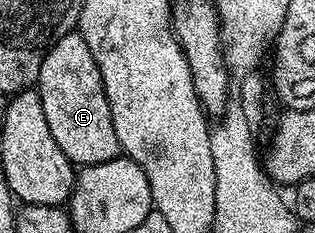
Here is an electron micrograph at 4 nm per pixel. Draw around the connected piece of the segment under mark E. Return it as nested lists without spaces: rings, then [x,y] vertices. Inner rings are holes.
[[[63,35],[49,49],[34,87],[42,97],[42,109],[46,112],[50,133],[54,141],[58,141],[58,149],[66,153],[71,163],[89,167],[121,154],[118,133],[114,133],[114,121],[102,85],[102,73],[98,73],[94,53],[90,53],[90,45],[86,45],[81,35]]]

